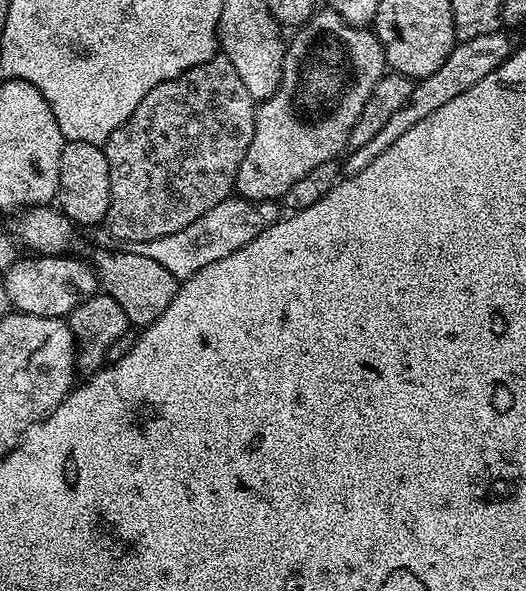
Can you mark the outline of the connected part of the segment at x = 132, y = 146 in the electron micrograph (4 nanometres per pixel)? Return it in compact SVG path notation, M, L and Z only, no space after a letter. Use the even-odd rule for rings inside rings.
M223 55L212 57L206 63L194 67L174 79L158 83L158 87L150 90L146 99L142 99L142 103L138 103L134 115L130 115L130 119L126 119L126 123L122 123L122 127L118 127L118 131L114 131L110 135L110 139L105 141L102 146L106 155L106 163L110 167L110 199L112 202L106 218L106 226L108 225L109 231L120 241L136 241L135 243L153 241L162 235L174 235L174 231L182 231L182 227L190 227L190 223L194 223L194 219L206 215L206 211L210 211L210 207L233 196L238 167L242 163L242 159L246 159L246 147L250 147L250 139L254 139L257 108L258 102L250 95L250 91L246 91L238 71L234 71L234 63L230 63L230 59L226 59Z

